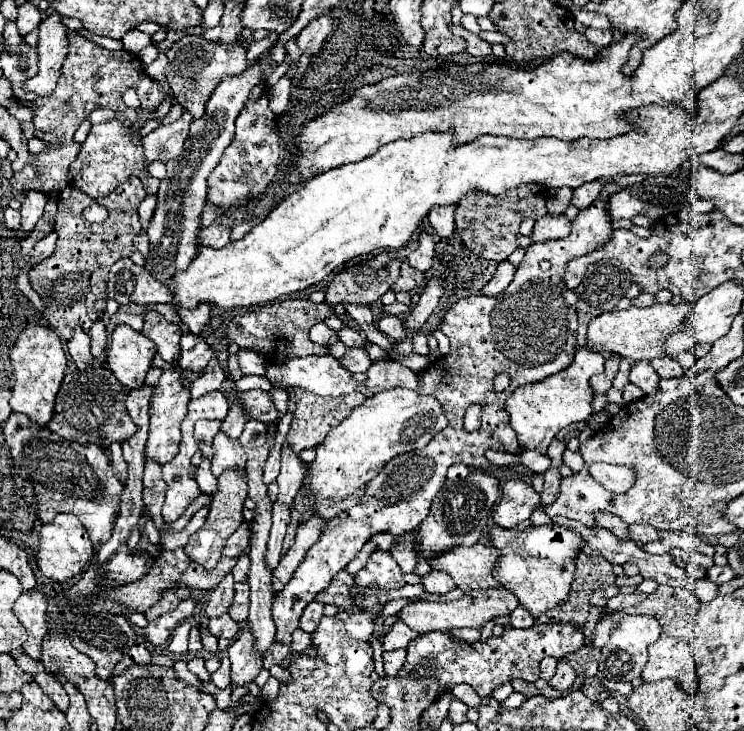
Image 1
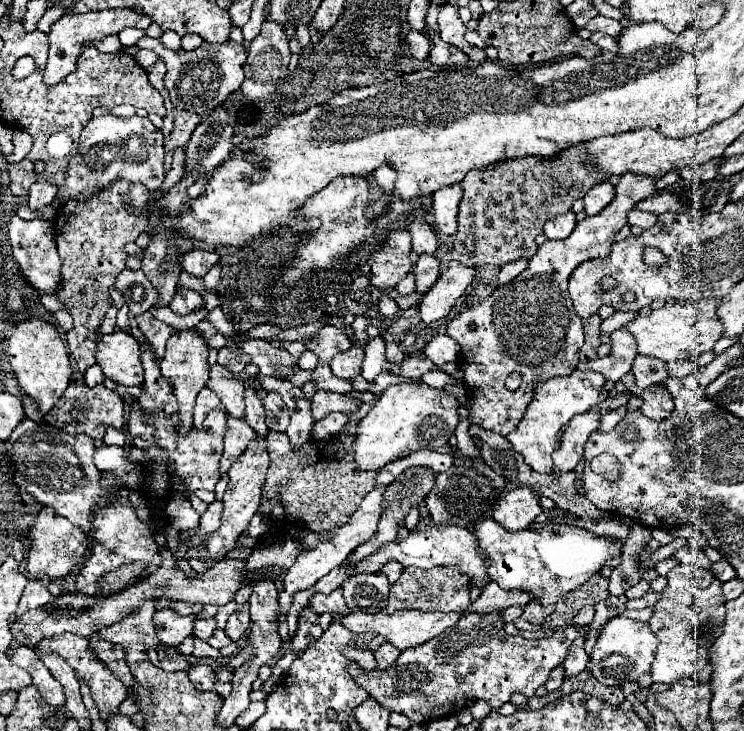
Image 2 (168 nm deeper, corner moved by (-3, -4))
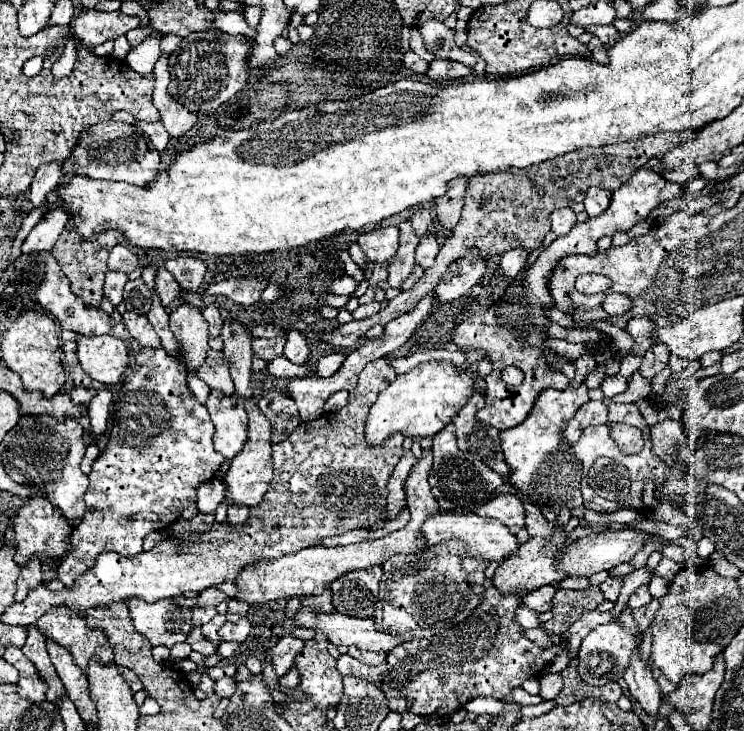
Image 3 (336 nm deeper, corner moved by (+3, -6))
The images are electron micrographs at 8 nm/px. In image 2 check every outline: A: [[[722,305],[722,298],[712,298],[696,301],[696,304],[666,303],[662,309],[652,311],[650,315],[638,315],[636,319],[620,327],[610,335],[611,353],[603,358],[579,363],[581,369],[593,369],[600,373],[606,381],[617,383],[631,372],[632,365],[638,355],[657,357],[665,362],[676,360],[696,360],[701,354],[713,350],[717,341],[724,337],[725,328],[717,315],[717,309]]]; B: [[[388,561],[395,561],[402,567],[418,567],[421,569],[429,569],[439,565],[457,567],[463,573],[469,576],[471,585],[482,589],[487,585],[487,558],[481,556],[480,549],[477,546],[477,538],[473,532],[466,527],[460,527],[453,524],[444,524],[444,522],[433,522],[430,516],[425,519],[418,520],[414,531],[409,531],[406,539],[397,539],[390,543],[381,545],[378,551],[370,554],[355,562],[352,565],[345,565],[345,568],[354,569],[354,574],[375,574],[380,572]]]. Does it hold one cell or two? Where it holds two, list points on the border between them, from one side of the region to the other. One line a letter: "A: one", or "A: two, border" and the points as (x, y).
A: two, border (625, 326), (635, 340), (638, 354)
B: one

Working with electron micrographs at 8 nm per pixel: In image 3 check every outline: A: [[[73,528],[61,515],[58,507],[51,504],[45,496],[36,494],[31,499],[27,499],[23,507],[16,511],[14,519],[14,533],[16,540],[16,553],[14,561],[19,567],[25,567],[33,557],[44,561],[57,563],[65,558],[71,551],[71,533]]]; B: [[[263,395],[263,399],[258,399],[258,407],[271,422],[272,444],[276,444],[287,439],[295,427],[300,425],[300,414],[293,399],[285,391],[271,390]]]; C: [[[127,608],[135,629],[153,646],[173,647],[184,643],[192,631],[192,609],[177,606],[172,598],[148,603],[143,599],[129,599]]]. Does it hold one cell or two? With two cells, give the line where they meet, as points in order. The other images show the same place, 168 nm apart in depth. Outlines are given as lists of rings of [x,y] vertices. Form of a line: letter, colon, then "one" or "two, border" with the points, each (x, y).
A: one
B: one
C: one

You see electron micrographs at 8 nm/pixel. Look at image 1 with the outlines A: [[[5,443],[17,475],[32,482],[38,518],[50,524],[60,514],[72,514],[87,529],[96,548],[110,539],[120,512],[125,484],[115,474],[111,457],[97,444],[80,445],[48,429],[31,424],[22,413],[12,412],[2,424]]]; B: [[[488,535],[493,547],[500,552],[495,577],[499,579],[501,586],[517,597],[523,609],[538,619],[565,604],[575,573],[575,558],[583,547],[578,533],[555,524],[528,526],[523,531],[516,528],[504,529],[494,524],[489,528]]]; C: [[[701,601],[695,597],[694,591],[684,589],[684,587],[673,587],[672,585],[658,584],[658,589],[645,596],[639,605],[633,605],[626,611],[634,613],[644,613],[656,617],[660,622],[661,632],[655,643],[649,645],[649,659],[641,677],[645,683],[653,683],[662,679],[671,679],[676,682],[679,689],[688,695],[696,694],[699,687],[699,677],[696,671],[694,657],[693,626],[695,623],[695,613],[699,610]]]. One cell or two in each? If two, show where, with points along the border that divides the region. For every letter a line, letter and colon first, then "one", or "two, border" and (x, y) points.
A: one
B: one
C: one

